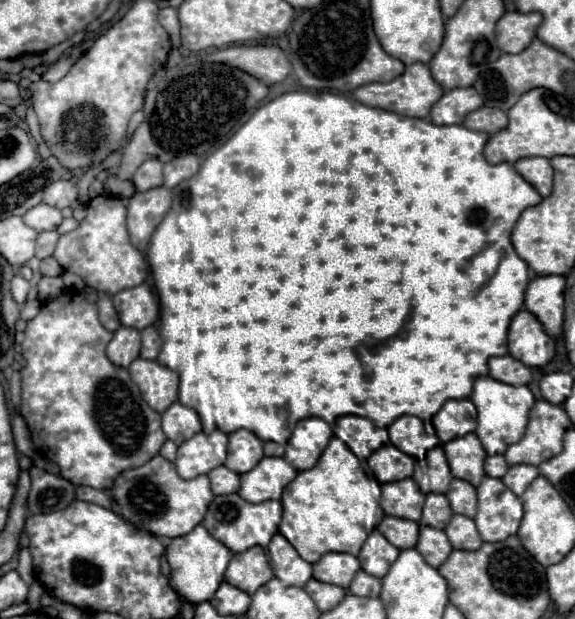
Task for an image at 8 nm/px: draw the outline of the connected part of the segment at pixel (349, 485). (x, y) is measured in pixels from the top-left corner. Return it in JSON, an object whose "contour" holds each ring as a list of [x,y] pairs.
{"contour":[[[331,438],[319,462],[313,468],[299,472],[289,488],[285,488],[279,532],[291,542],[299,556],[311,564],[327,552],[349,552],[357,556],[369,532],[373,532],[385,516],[379,498],[381,484],[365,473],[360,461],[341,444],[341,440]]]}

